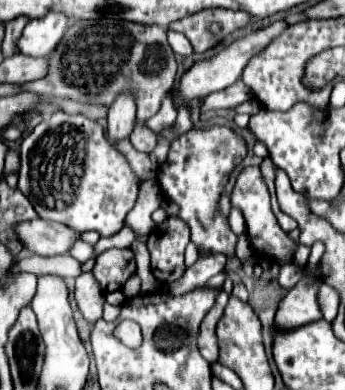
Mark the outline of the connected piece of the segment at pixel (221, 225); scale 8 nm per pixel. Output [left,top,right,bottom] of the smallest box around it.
[158,125,246,257]

